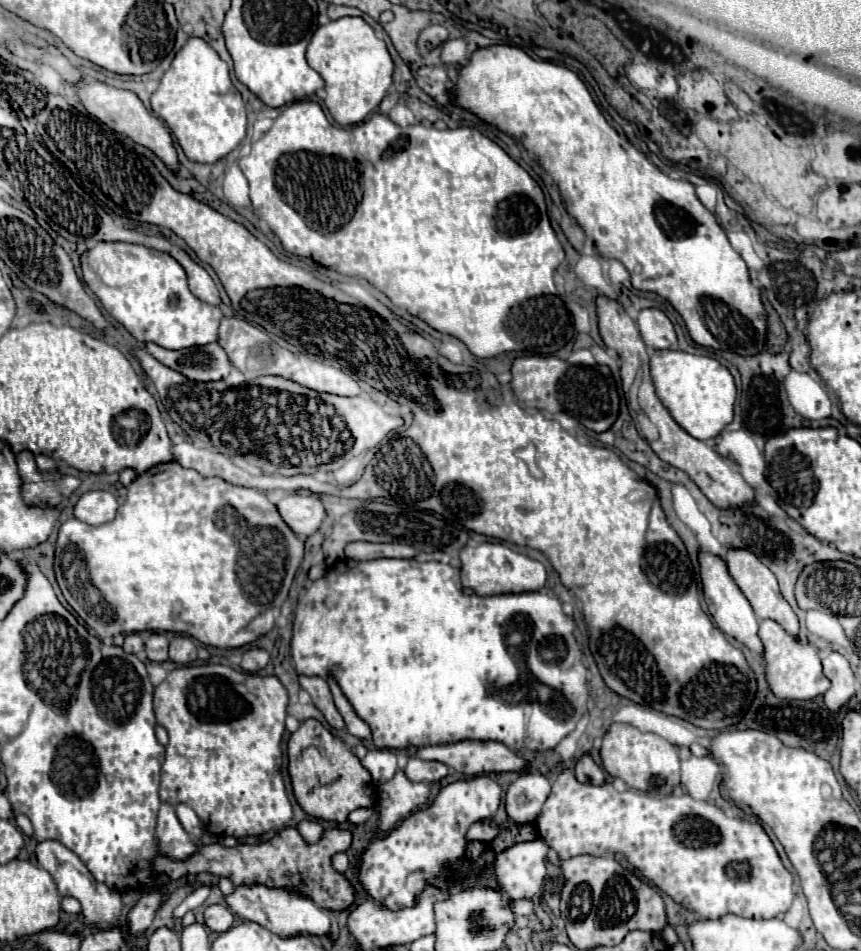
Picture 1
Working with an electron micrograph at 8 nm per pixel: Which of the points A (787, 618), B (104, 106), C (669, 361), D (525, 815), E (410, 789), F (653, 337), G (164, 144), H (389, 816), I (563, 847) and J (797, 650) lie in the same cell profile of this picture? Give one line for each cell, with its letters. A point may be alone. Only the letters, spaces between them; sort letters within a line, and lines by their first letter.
A
B G
C
D
E H
F
I
J

